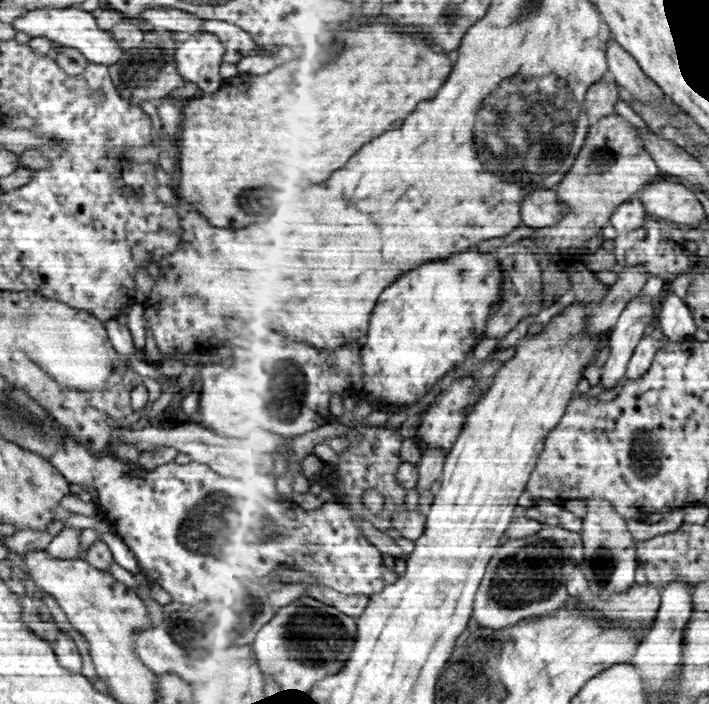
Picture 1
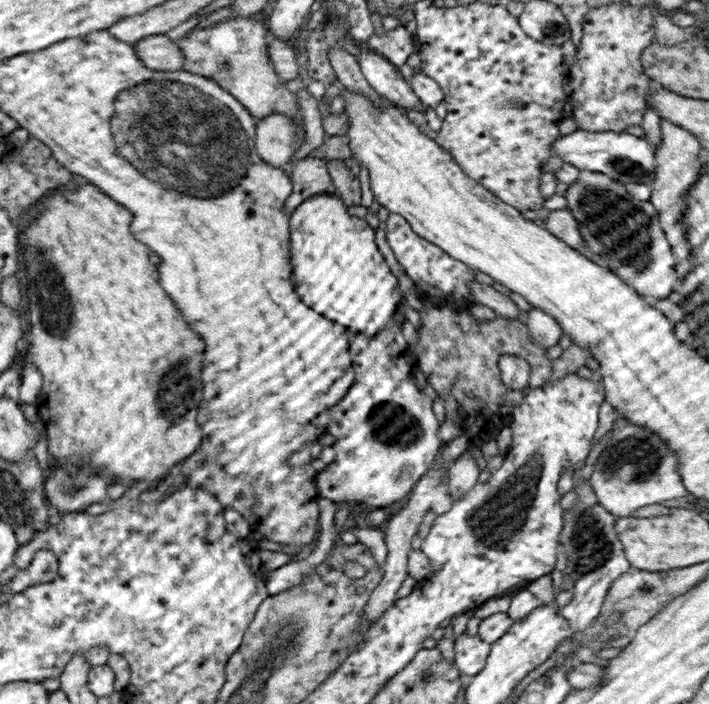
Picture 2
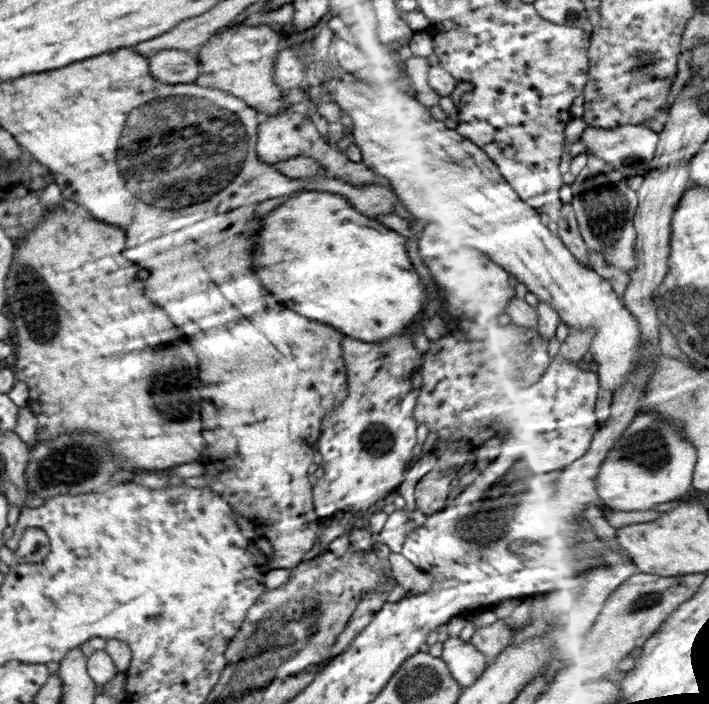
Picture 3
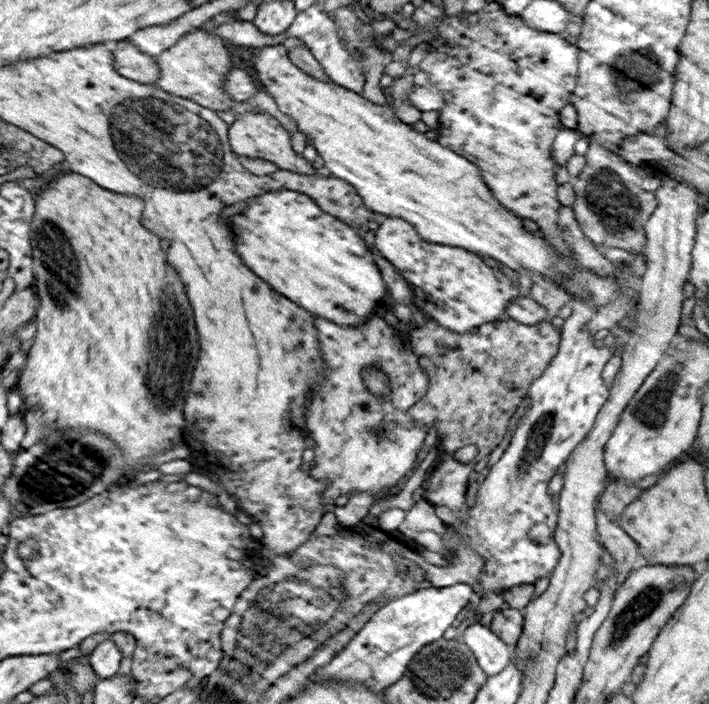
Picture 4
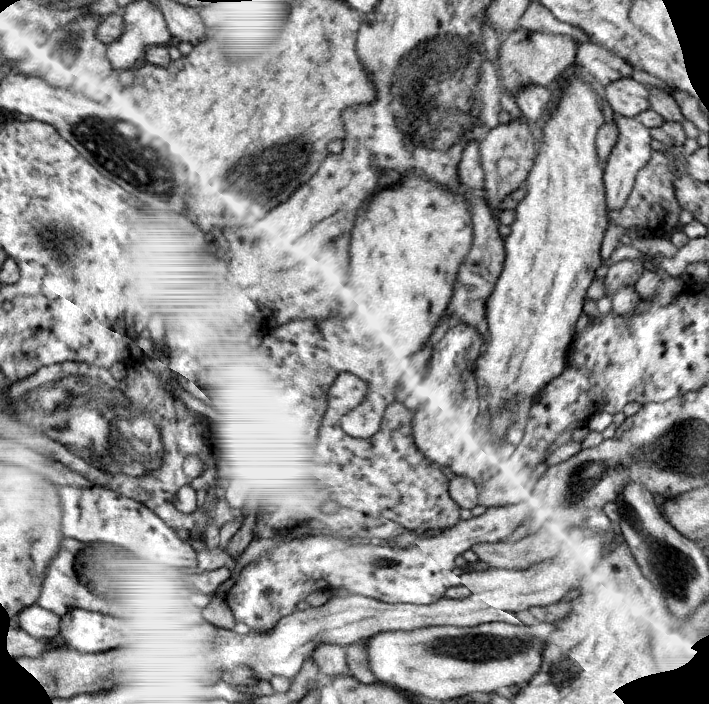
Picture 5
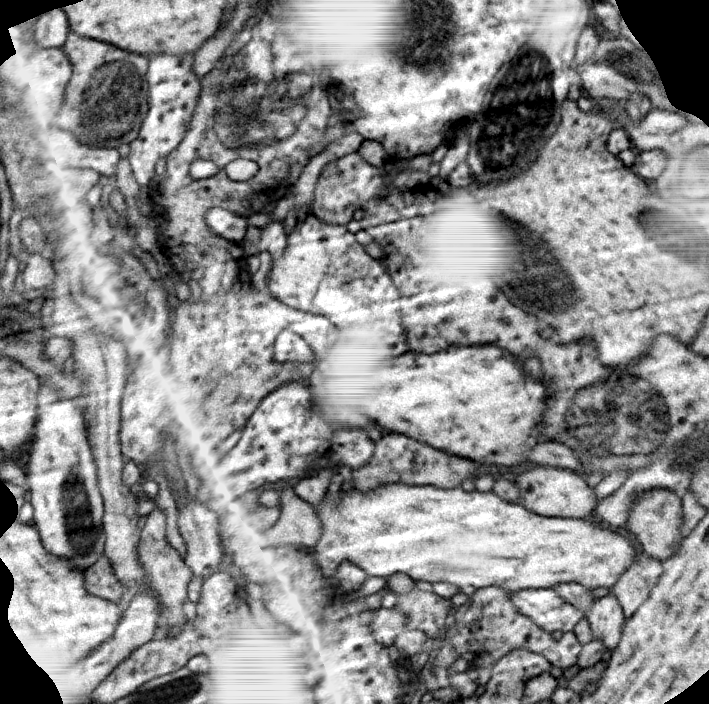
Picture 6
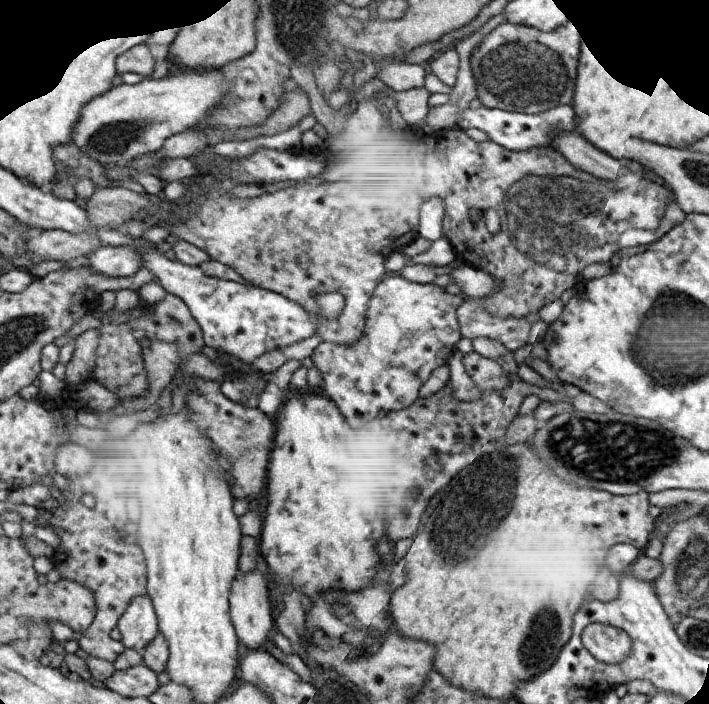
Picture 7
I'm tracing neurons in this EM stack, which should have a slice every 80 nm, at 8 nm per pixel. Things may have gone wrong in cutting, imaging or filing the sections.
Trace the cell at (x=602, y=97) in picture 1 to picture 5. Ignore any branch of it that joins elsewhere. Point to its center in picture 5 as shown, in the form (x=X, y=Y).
(x=506, y=11)

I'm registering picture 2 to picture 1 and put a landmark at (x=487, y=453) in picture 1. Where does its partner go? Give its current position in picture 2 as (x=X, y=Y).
(x=465, y=228)

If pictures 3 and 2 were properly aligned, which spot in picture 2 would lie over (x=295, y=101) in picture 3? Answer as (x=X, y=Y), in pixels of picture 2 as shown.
(x=282, y=96)

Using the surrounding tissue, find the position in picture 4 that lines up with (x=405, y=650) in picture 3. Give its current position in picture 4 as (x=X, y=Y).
(x=427, y=638)

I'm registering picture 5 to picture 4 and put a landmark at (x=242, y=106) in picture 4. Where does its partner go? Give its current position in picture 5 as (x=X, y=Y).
(x=525, y=127)

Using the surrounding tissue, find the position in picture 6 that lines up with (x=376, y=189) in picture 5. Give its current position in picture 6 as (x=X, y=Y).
(x=514, y=367)

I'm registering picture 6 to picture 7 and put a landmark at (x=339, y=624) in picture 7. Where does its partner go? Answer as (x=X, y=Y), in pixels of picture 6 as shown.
(x=601, y=413)

